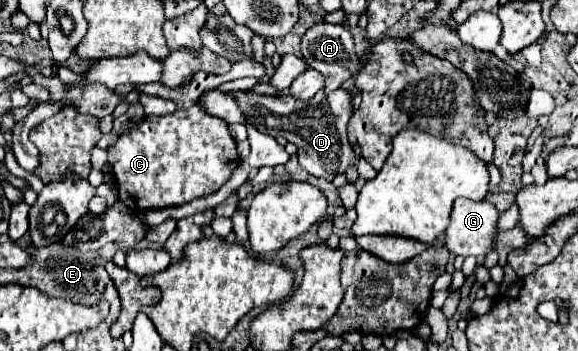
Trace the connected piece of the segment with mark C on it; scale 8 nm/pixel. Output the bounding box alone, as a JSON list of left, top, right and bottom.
[107,105,241,213]

